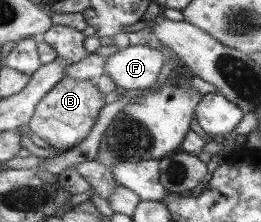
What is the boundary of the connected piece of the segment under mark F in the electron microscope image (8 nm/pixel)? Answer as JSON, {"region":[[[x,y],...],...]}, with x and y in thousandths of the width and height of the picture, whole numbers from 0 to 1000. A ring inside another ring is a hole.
{"region":[[[494,198],[406,257],[395,329],[421,347],[448,405],[548,405],[563,392],[579,392],[594,374],[598,342],[621,302],[621,284],[628,284],[628,266],[632,257],[621,248],[621,234],[594,225],[590,216],[567,216],[567,207],[544,198]]]}

